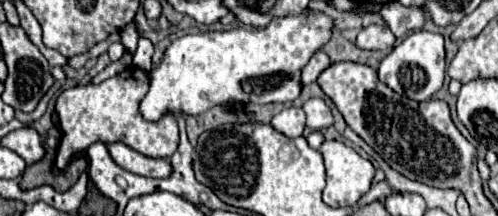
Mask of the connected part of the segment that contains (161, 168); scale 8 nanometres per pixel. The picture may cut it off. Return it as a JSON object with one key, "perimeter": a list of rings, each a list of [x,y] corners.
{"perimeter":[[[110,143],[108,153],[120,167],[124,167],[130,173],[144,175],[144,177],[170,177],[172,175],[172,165],[168,159],[146,157],[146,155],[130,149],[124,143]]]}

